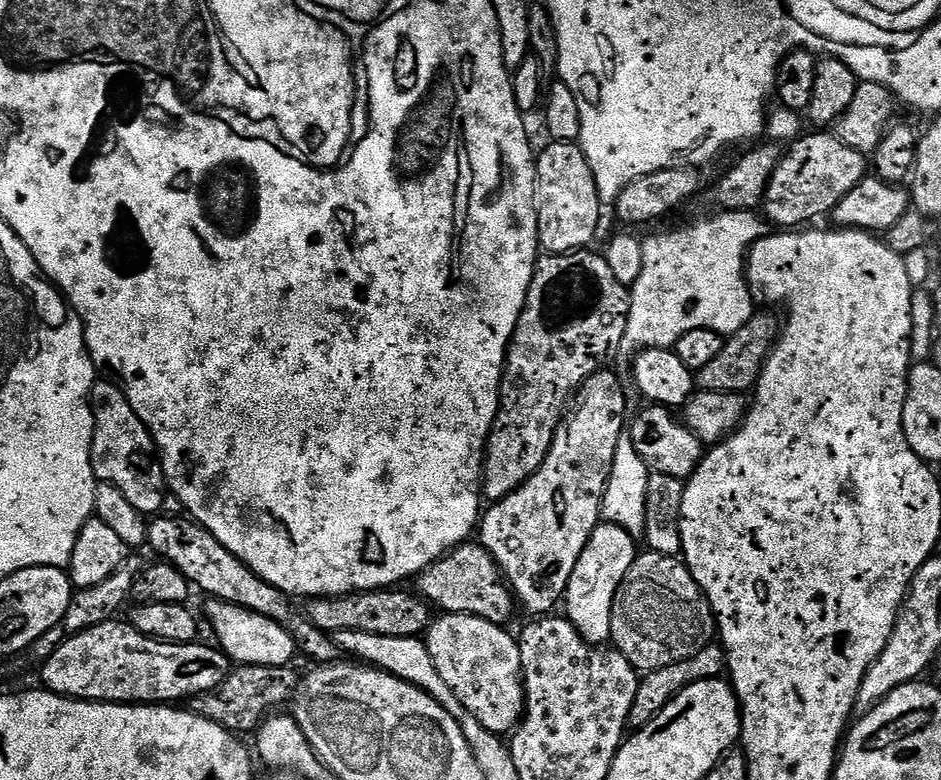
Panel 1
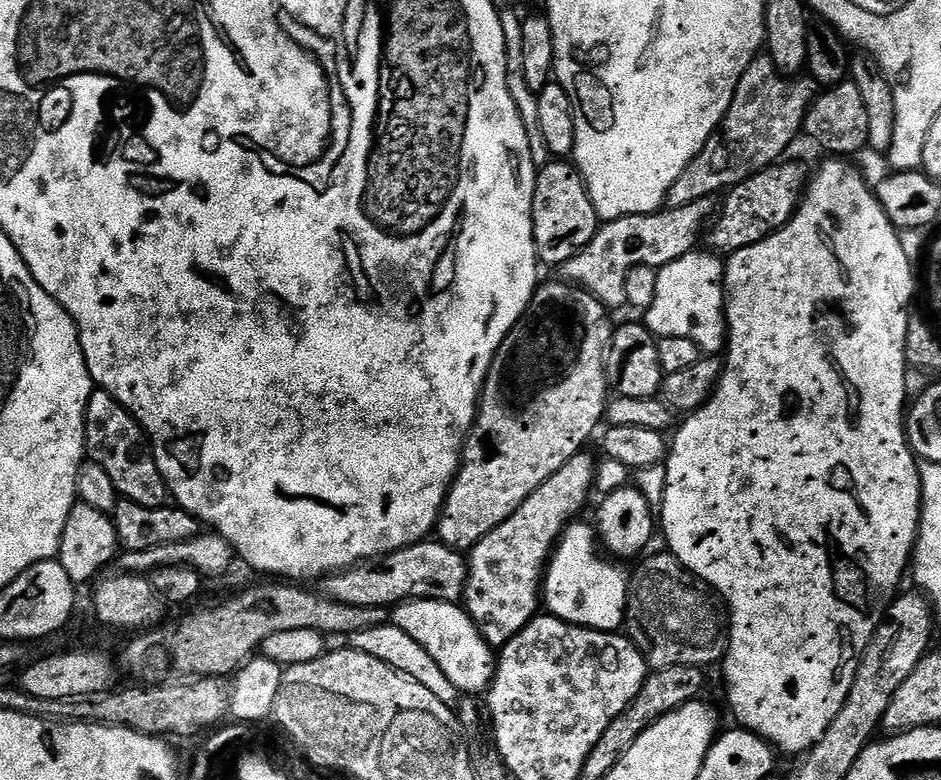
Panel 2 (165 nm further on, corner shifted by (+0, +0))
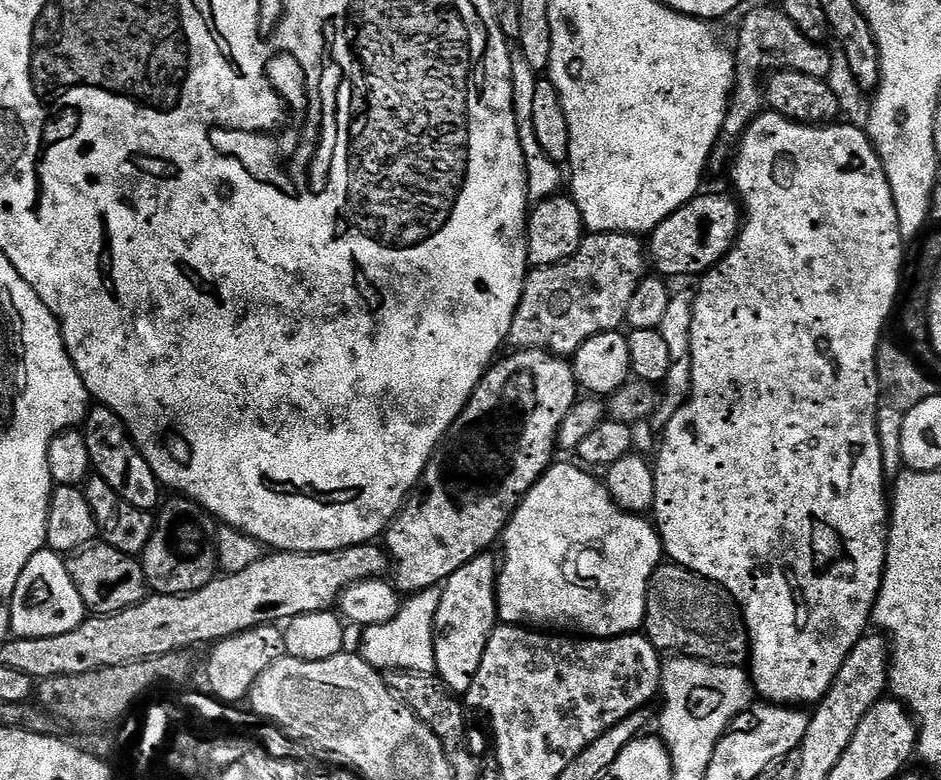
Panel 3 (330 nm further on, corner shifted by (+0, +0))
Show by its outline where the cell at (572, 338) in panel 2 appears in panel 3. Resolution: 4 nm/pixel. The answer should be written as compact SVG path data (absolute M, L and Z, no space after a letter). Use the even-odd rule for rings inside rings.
M522 348L511 354L505 360L497 359L485 372L442 446L437 448L420 481L404 501L404 507L388 525L386 547L394 561L394 584L401 593L443 585L454 570L489 551L491 544L503 537L524 495L554 463L552 455L558 452L560 427L578 399L576 371L565 357L542 348Z

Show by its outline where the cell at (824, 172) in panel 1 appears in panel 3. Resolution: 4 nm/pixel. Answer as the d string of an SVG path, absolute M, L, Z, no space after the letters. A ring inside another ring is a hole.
M697 194L691 202L683 204L670 218L657 228L651 229L646 240L646 255L651 267L661 277L696 276L703 277L720 259L727 254L740 235L742 208L731 195L704 196Z

